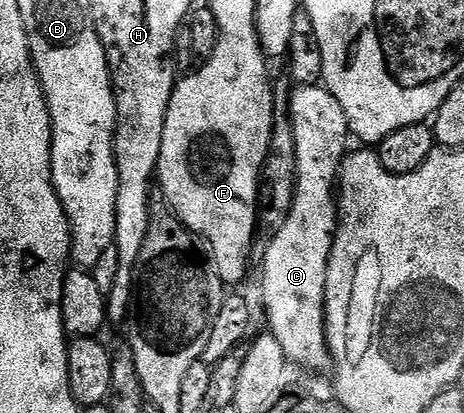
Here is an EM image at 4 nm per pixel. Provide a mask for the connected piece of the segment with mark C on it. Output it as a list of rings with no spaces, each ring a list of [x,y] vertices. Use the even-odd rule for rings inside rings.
[[[303,85],[293,90],[290,99],[290,118],[294,124],[294,135],[296,137],[296,163],[298,164],[298,190],[294,193],[294,202],[292,203],[292,211],[288,215],[284,227],[280,227],[280,232],[276,235],[276,239],[272,239],[272,243],[268,247],[268,251],[264,255],[264,259],[260,262],[262,269],[262,301],[266,304],[266,317],[270,320],[268,325],[269,332],[273,333],[276,339],[280,339],[280,347],[284,347],[284,355],[291,362],[294,361],[298,365],[303,365],[306,369],[322,369],[330,361],[330,349],[326,346],[326,333],[328,337],[328,326],[326,324],[326,272],[328,271],[328,259],[332,251],[332,243],[334,242],[334,234],[338,231],[338,203],[336,200],[336,182],[338,179],[338,171],[342,167],[342,158],[347,156],[346,137],[348,138],[348,126],[346,124],[346,116],[340,107],[340,103],[336,103],[336,99],[330,94],[325,87],[318,85]]]

